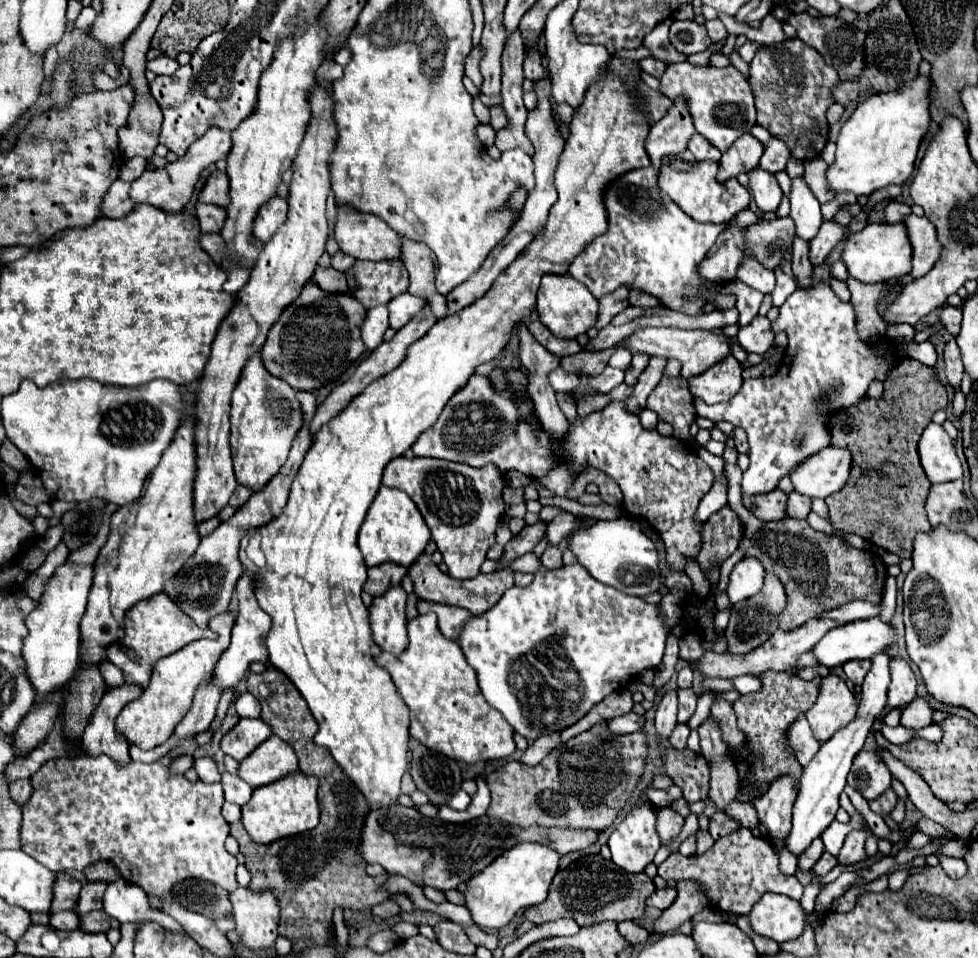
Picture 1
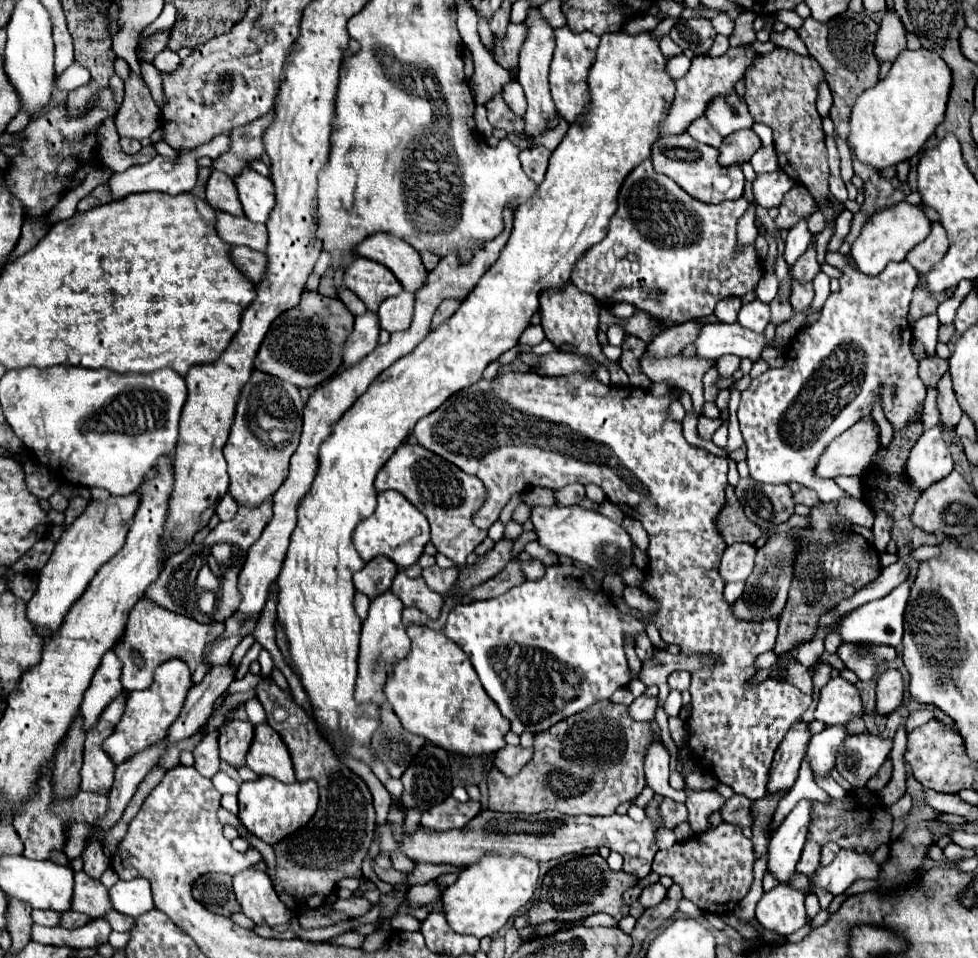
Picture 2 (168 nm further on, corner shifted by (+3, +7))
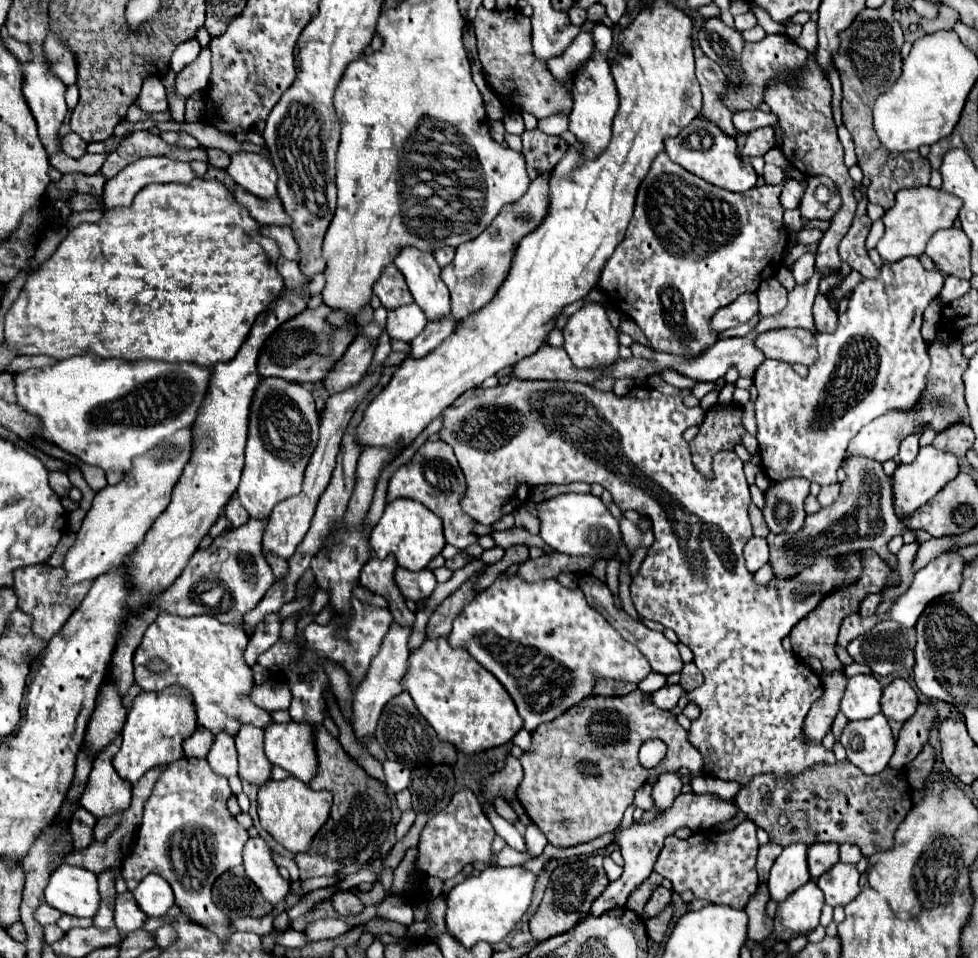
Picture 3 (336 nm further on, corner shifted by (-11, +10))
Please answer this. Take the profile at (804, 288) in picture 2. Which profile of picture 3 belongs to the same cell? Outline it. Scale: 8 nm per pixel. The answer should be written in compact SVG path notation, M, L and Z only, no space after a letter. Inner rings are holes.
M824 294L816 296L814 322L816 322L816 332L834 332L838 326L838 314L828 306L828 300Z

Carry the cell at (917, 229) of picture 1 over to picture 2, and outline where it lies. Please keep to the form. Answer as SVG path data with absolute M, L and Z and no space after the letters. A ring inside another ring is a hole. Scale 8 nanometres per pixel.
M932 223L932 231L930 235L922 241L920 245L922 249L914 249L908 253L906 261L918 271L918 273L928 273L928 269L932 269L946 253L948 249L948 239L946 239L946 231L942 229L940 223Z

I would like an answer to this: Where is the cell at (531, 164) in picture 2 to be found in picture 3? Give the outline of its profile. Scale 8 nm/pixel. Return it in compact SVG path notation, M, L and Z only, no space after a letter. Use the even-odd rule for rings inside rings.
M538 128L534 132L524 132L522 144L524 144L522 154L526 158L530 180L538 178L542 172L554 170L560 158L564 158L568 152L568 144L564 140L560 140L558 136L548 136Z

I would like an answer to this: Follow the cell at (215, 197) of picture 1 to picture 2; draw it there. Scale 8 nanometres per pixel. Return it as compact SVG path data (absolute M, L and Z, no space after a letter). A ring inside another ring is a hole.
M216 169L212 171L206 185L206 201L210 203L210 207L222 209L226 213L242 215L242 205L240 205L234 181L226 177L226 173L222 171L216 171Z

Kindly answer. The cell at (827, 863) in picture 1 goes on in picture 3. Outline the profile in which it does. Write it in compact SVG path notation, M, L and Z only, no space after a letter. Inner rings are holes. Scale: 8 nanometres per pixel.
M840 844L840 862L846 864L858 864L858 860L862 858L860 848L852 846L852 844Z

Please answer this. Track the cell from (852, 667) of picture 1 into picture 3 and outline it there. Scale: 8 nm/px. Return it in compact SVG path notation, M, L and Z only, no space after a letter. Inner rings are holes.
M890 620L890 622L880 622L870 632L852 640L846 650L854 658L854 662L870 666L876 676L888 676L892 672L910 670L914 666L914 646L916 646L916 630L904 628L902 624Z

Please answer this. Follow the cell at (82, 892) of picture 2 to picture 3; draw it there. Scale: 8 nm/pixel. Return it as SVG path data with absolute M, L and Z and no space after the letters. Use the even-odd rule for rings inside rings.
M132 892L118 894L118 898L116 898L114 922L116 922L116 928L120 930L120 934L128 934L128 932L140 930L146 918L148 918L148 916L138 908L138 904L136 904Z

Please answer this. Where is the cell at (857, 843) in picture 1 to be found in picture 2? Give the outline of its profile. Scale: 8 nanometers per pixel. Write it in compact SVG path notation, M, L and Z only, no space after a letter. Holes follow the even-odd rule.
M840 849L828 867L820 867L812 883L828 889L832 895L844 893L856 879L878 879L880 865L874 861L872 851Z

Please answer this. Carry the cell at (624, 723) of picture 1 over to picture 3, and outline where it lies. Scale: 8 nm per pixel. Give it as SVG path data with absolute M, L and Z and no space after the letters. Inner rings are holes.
M666 684L666 686L662 686L660 690L656 690L652 694L652 700L654 700L654 704L658 708L672 710L672 708L676 708L676 704L678 704L678 700L680 700L682 694L684 694L684 688L680 684L672 684L672 686Z

